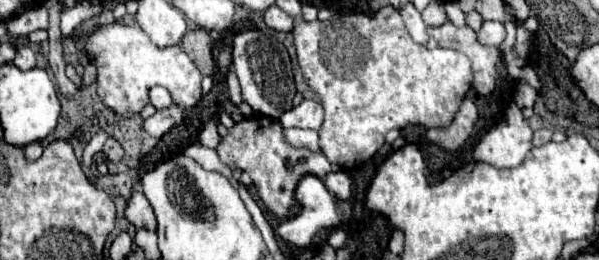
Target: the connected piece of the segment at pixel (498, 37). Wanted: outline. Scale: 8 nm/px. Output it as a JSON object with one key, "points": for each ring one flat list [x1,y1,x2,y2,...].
{"points":[[485,21,477,35,479,35,481,43,499,47,503,43,503,39,505,39,505,25,497,23,497,21]]}

